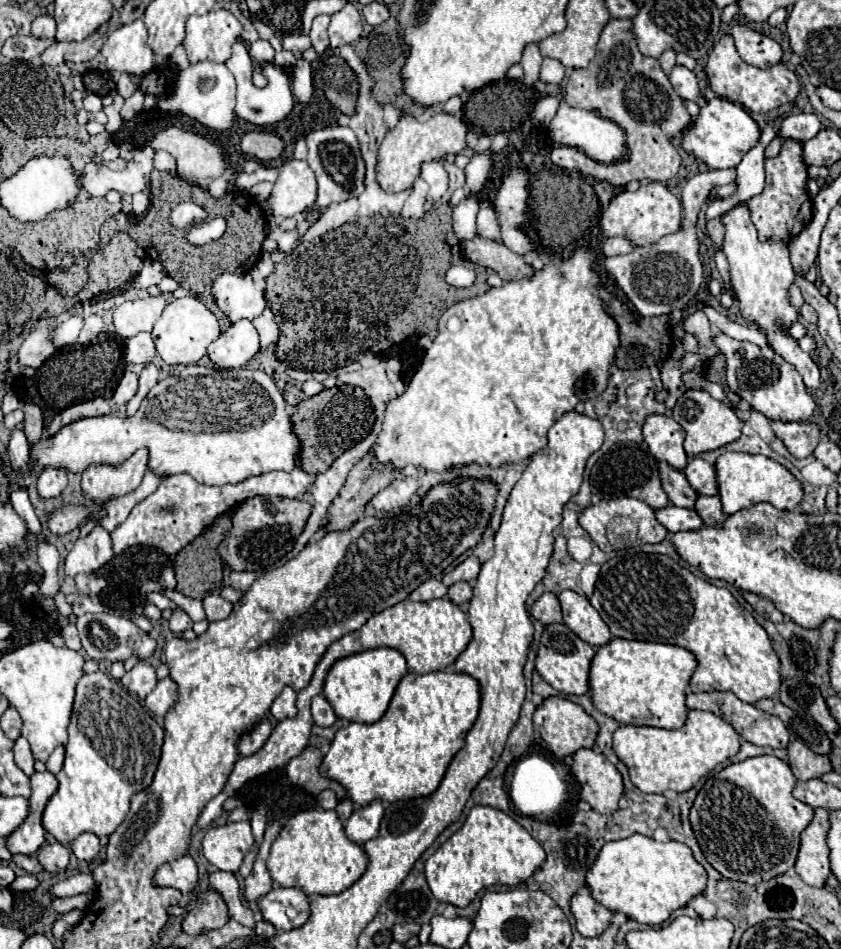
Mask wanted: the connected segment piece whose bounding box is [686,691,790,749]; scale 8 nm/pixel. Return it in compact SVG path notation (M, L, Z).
M712 691L712 693L688 693L686 697L686 705L688 709L704 709L704 711L710 711L718 717L722 717L726 723L730 723L742 739L746 739L748 743L754 743L754 745L762 745L762 747L776 747L776 749L782 749L782 747L788 747L790 743L790 733L786 729L786 725L780 721L780 717L774 717L770 713L764 713L760 709L756 709L754 705L750 703L744 703L740 701L734 693L722 693L722 691Z

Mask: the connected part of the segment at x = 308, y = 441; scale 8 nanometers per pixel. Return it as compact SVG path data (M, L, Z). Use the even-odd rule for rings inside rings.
M352 385L332 387L332 389L326 389L306 401L302 401L298 405L298 411L292 415L296 435L300 437L300 443L302 443L300 453L304 453L304 465L300 465L300 467L312 475L328 471L330 465L344 451L352 449L358 441L366 439L366 435L374 427L374 421L376 421L376 415L370 405L370 399L364 393L364 389L360 389L360 387L352 387ZM340 425L344 425L344 427L340 429L340 433L336 433L336 429Z

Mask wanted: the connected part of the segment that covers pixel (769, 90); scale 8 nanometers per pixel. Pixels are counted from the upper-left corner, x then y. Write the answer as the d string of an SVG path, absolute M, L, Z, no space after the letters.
M724 35L714 45L714 49L712 49L710 57L708 57L708 63L706 63L706 73L708 73L712 89L720 97L726 97L728 101L742 105L750 113L768 113L772 109L778 109L780 105L794 103L798 99L798 95L800 95L800 81L784 63L776 63L776 65L772 65L768 69L748 65L738 55L730 35Z

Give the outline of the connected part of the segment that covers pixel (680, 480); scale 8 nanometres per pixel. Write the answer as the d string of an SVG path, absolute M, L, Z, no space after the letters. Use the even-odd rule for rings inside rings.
M660 463L660 475L662 475L662 481L664 481L664 491L668 493L670 501L676 507L694 509L698 493L696 493L696 489L692 489L686 475L682 471L672 469L668 463Z

